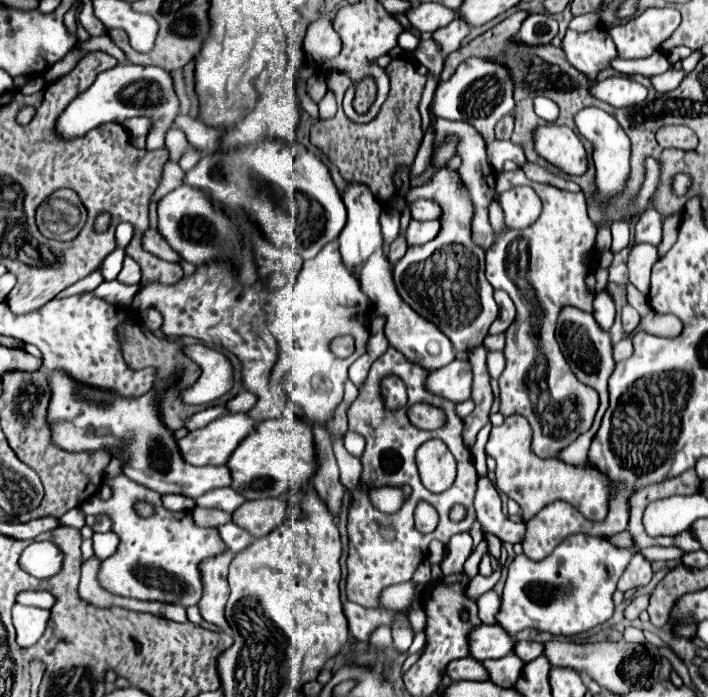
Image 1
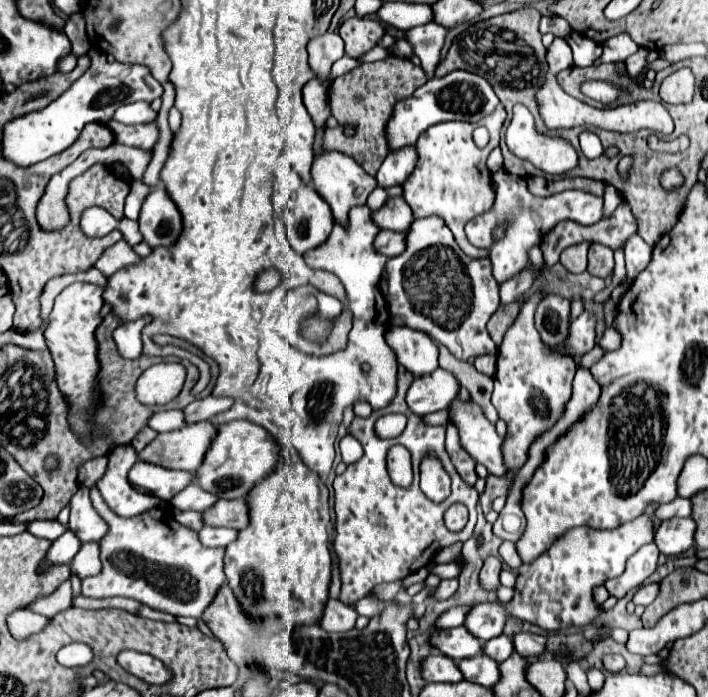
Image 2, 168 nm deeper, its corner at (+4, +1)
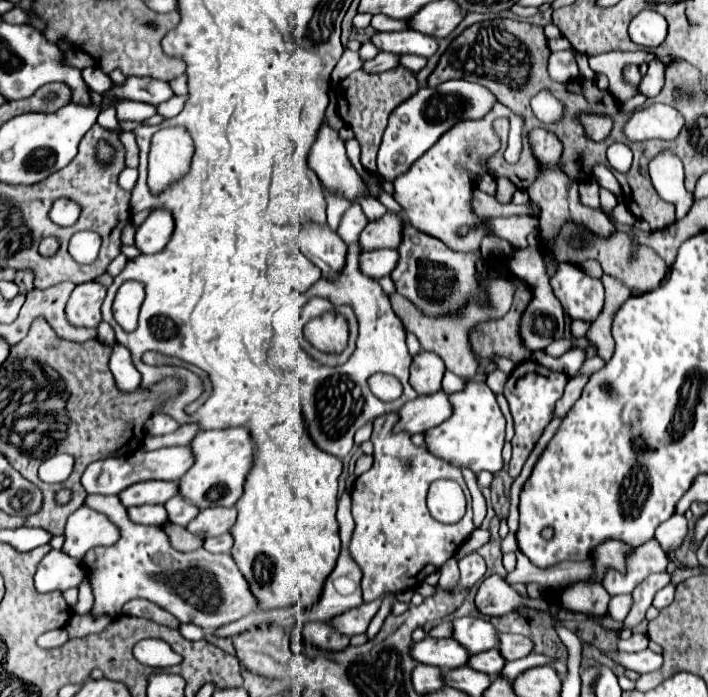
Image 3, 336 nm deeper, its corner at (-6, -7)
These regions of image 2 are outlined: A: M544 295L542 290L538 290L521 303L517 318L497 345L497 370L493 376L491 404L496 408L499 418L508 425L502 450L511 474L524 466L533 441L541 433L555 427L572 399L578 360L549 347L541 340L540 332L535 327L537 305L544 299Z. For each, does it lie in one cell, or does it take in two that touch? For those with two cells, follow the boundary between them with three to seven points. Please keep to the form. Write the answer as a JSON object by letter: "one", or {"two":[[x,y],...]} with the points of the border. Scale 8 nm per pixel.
{"A":"one"}

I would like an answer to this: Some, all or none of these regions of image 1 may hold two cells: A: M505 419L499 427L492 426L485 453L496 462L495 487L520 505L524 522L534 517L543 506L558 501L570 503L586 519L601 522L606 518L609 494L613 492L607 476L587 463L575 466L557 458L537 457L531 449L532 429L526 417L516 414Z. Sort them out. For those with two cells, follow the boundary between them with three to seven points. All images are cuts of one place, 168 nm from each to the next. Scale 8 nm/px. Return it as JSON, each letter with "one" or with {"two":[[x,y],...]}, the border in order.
{"A":"one"}

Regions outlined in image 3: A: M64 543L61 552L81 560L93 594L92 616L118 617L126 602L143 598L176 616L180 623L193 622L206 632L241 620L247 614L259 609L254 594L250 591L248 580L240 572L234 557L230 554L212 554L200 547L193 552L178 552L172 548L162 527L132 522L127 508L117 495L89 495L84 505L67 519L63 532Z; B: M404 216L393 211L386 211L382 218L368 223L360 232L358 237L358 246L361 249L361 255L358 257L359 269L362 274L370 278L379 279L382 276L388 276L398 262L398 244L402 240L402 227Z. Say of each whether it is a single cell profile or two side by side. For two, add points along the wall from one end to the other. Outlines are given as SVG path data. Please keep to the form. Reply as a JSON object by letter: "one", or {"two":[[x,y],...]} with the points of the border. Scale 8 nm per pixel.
{"A":{"two":[[84,505],[101,513],[118,530],[119,536],[114,543],[92,547],[81,559]]},"B":{"two":[[396,249],[381,247],[379,249],[361,251]]}}

